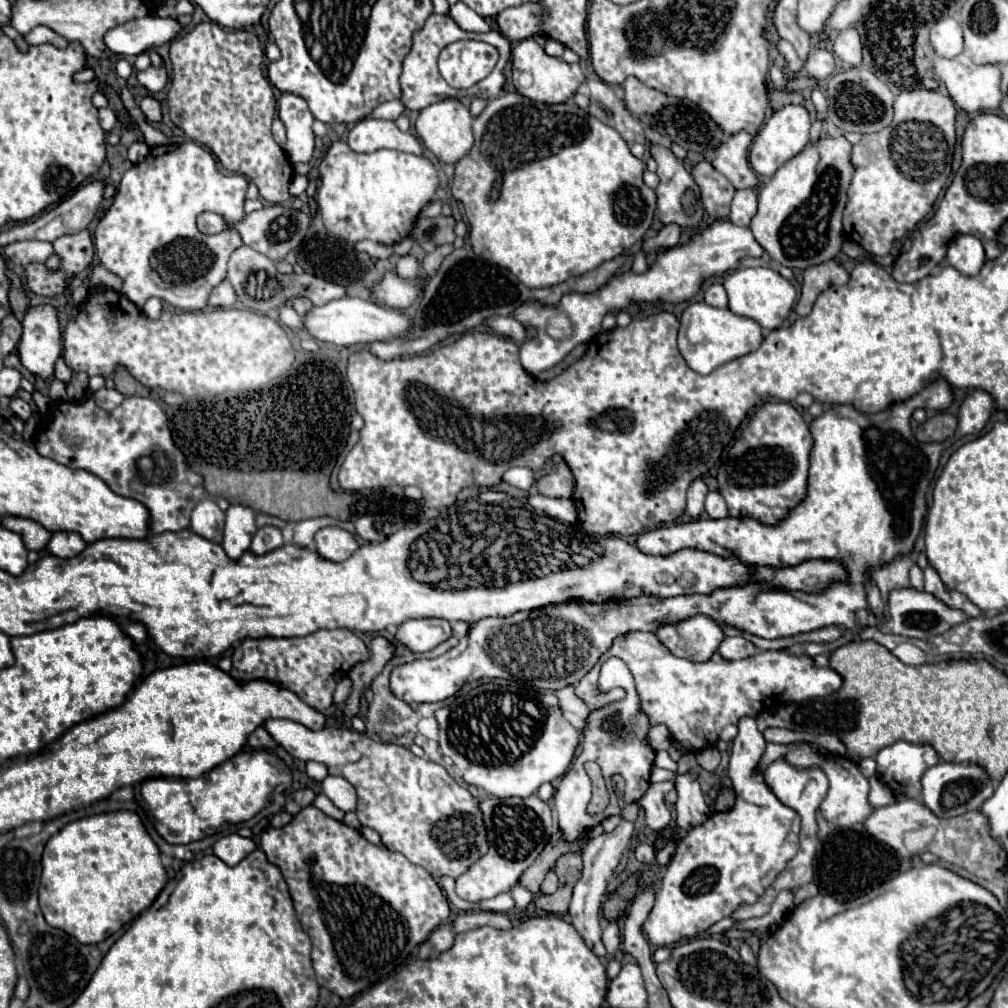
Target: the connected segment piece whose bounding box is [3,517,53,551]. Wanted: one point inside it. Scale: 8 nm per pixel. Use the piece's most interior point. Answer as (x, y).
(36, 537)

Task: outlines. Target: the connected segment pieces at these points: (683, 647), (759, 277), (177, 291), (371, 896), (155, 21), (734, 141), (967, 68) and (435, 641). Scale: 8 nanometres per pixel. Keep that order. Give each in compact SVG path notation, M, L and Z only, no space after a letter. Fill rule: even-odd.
M693 615L683 621L669 623L659 627L655 633L673 655L689 661L709 661L725 639L719 623L707 615Z
M755 267L755 269L741 269L735 273L729 273L723 281L723 287L729 297L729 311L741 317L749 317L755 323L759 323L763 329L777 329L787 319L789 311L793 309L797 301L795 287L781 277L773 269Z
M187 141L181 145L153 147L151 153L145 157L145 161L125 171L113 205L99 219L99 225L95 229L97 255L109 271L113 271L123 279L121 293L127 295L139 309L153 295L185 311L203 309L207 307L209 293L227 277L227 261L231 253L243 245L233 225L239 223L245 215L243 213L245 189L247 189L245 177L221 171L217 167L215 157L195 141ZM203 211L219 213L225 219L225 223L231 227L215 235L201 233L197 229L197 215L201 215Z
M311 805L283 829L269 827L261 835L261 849L267 861L279 867L285 877L299 923L311 937L317 983L341 999L349 999L369 987L369 983L375 985L393 975L409 953L449 917L449 901L425 867L411 863L401 853L371 845L357 829L327 817Z
M147 15L143 19L133 19L125 25L109 29L103 35L103 43L111 53L139 55L143 51L149 51L151 47L169 43L179 31L181 25L175 19Z
M739 131L739 133L731 135L717 149L715 159L711 161L713 167L733 183L735 189L747 189L747 187L755 189L759 185L759 179L747 161L747 151L749 151L751 141L753 141L751 133Z
M959 55L955 59L935 59L935 77L947 87L949 97L955 105L967 113L983 111L983 109L999 109L1001 105L1001 67L999 63L975 65L967 55Z
M409 619L397 627L393 641L399 645L405 645L413 653L425 653L425 651L431 651L433 647L437 647L439 643L447 641L451 635L453 635L451 625L445 619Z

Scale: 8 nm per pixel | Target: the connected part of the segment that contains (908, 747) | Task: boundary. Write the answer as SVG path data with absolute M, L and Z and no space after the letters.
M897 741L889 747L883 747L875 761L879 779L897 797L917 799L921 795L921 775L939 763L939 755L929 745Z

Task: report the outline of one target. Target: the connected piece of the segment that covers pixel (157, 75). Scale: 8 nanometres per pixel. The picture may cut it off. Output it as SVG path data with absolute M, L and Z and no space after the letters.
M151 65L149 69L137 73L137 81L139 81L139 85L143 85L149 93L159 93L159 91L167 85L167 81L169 81L167 67L165 67L165 65L159 65L159 67Z

